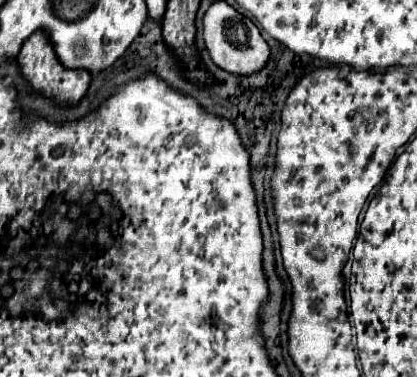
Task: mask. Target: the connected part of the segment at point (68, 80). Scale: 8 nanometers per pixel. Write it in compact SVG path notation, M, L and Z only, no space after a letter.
M35 30L23 44L21 52L19 52L19 64L21 64L21 72L23 76L29 80L31 88L37 92L43 92L45 96L55 98L57 102L79 102L83 98L83 94L87 92L93 76L89 70L85 68L65 68L59 60L59 56L55 54L53 42L49 40L49 36L43 30Z

